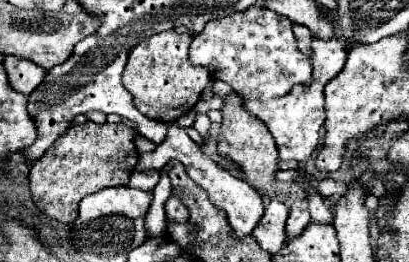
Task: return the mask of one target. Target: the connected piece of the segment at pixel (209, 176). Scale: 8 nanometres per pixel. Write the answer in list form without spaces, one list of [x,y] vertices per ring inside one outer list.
[[[171,122],[167,126],[165,142],[161,142],[153,152],[139,154],[135,170],[137,172],[143,172],[143,170],[145,172],[149,172],[149,170],[161,170],[163,164],[167,164],[167,160],[171,160],[171,158],[183,162],[183,166],[187,168],[187,174],[191,176],[191,180],[195,180],[207,192],[209,200],[227,214],[227,222],[229,222],[229,226],[231,226],[231,230],[233,230],[233,234],[237,238],[245,238],[245,236],[249,236],[253,232],[253,228],[257,226],[257,222],[259,222],[259,218],[263,214],[263,198],[261,198],[261,194],[257,190],[253,190],[245,180],[233,176],[231,172],[227,172],[221,166],[217,166],[211,158],[207,158],[199,150],[199,146],[185,134],[185,130],[179,128],[179,124]]]

